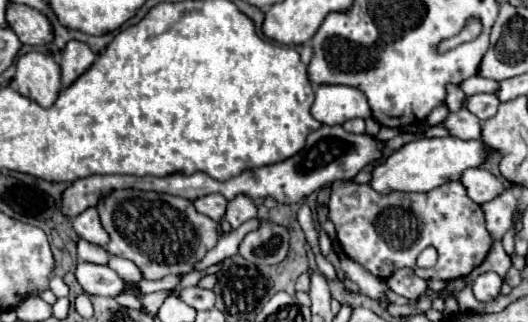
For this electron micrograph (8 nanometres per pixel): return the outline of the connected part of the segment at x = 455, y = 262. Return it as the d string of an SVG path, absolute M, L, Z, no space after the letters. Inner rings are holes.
M334 181L328 207L328 217L336 225L336 237L344 253L382 279L388 279L400 267L414 269L422 279L450 281L466 277L484 261L492 245L490 233L484 227L482 207L468 199L466 189L458 181L444 183L428 193L388 195L380 195L368 185ZM428 245L438 249L438 263L432 269L420 269L416 259Z

